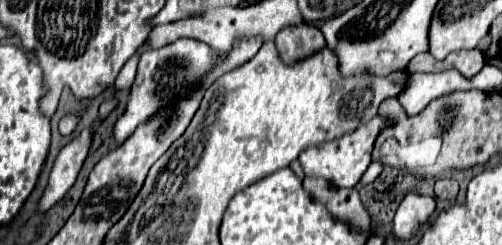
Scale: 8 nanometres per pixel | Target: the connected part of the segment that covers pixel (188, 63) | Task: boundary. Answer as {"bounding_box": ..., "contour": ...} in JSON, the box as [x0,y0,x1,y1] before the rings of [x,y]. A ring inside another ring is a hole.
{"bounding_box":[115,39,223,143],"contour":[[[179,39],[173,45],[165,45],[161,49],[153,49],[149,53],[143,53],[139,57],[139,67],[137,67],[137,77],[131,87],[129,103],[123,113],[123,117],[115,125],[115,139],[117,143],[125,141],[133,129],[141,123],[147,121],[161,105],[169,105],[175,95],[187,93],[207,71],[213,69],[213,65],[223,57],[223,53],[209,49],[209,45],[201,45],[199,41],[189,41],[189,39]]]}

